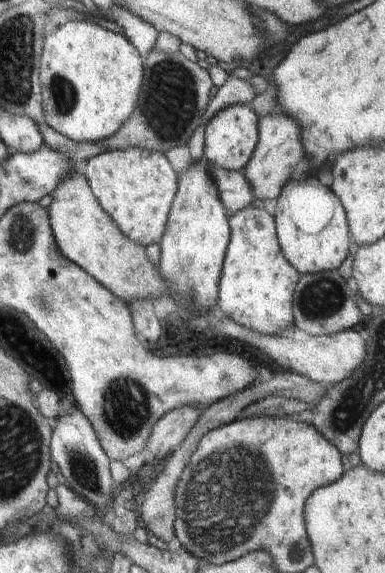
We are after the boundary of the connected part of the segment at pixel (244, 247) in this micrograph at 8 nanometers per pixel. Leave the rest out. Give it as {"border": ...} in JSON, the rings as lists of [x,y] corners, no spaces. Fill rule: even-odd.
{"border":[[[252,205],[237,211],[228,223],[230,241],[222,264],[217,305],[233,322],[259,334],[287,330],[293,325],[293,291],[301,275],[281,252],[274,216]]]}

